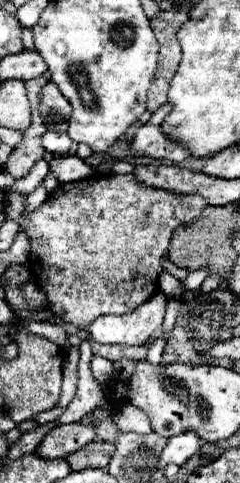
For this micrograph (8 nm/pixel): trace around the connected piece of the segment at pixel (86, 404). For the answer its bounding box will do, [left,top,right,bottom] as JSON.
[55,343,105,425]

